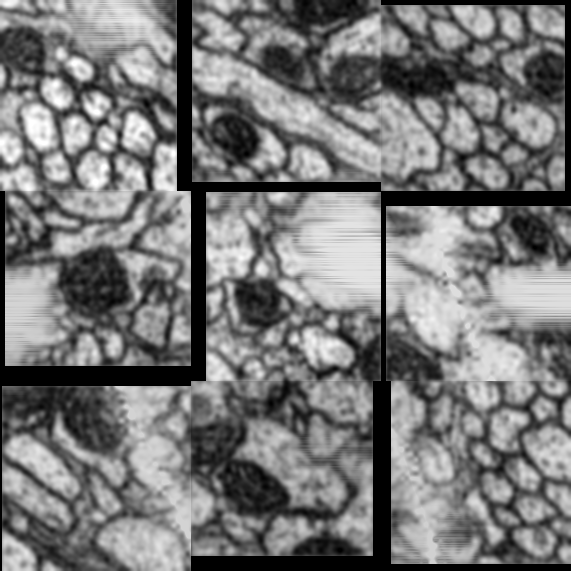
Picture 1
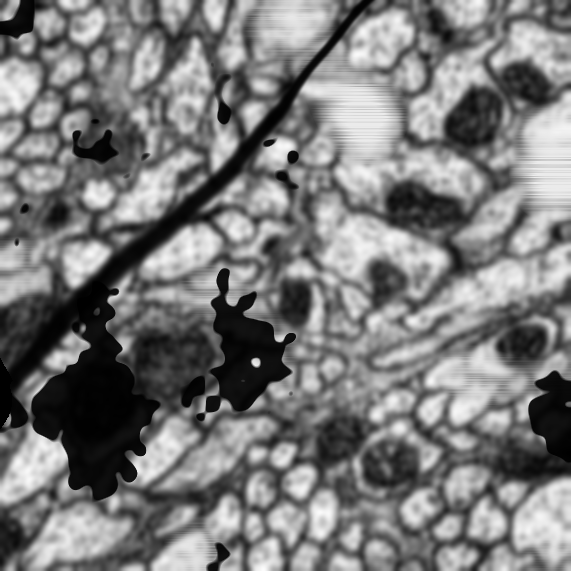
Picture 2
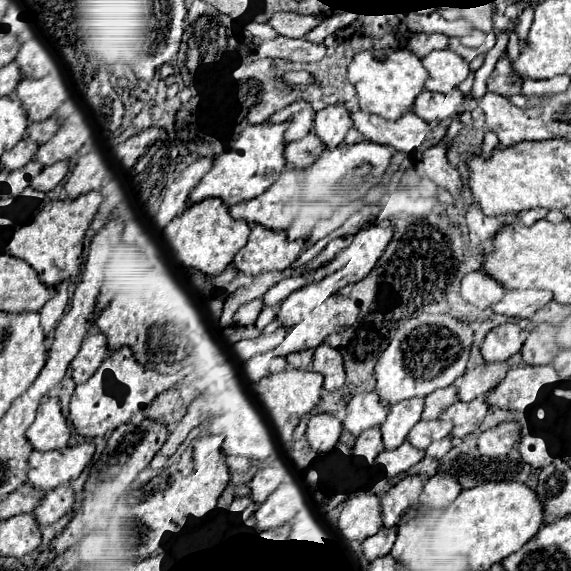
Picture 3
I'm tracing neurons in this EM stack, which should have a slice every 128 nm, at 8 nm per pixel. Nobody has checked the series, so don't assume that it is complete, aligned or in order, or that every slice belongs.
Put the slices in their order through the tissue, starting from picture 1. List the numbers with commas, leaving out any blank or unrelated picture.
1, 2, 3

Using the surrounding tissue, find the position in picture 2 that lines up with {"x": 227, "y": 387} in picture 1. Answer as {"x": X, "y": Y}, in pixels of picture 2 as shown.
{"x": 488, "y": 22}

